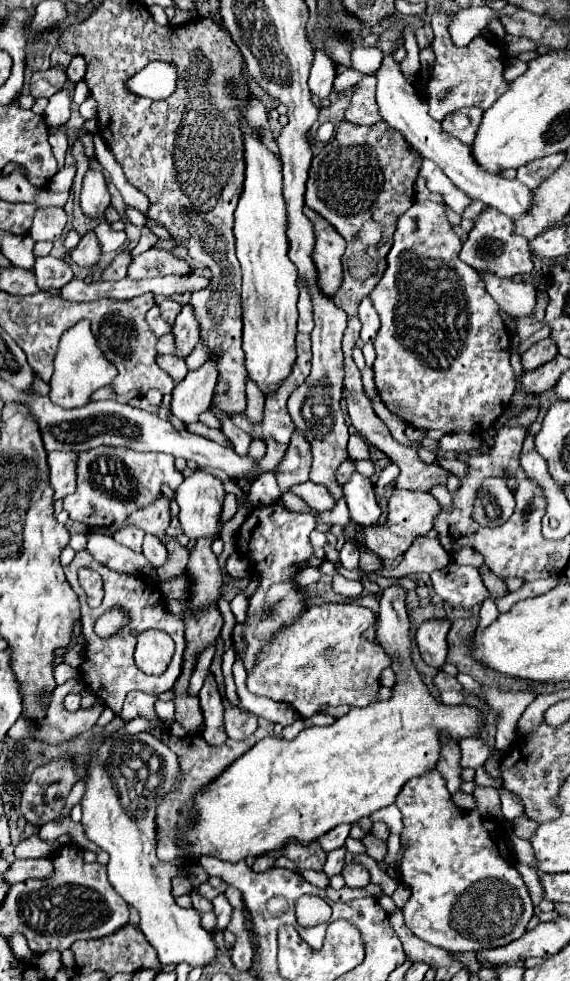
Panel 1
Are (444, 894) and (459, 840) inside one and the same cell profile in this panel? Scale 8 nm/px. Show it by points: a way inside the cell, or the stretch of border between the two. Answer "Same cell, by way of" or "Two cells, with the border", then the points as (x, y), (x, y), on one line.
Same cell, by way of (449, 834)

